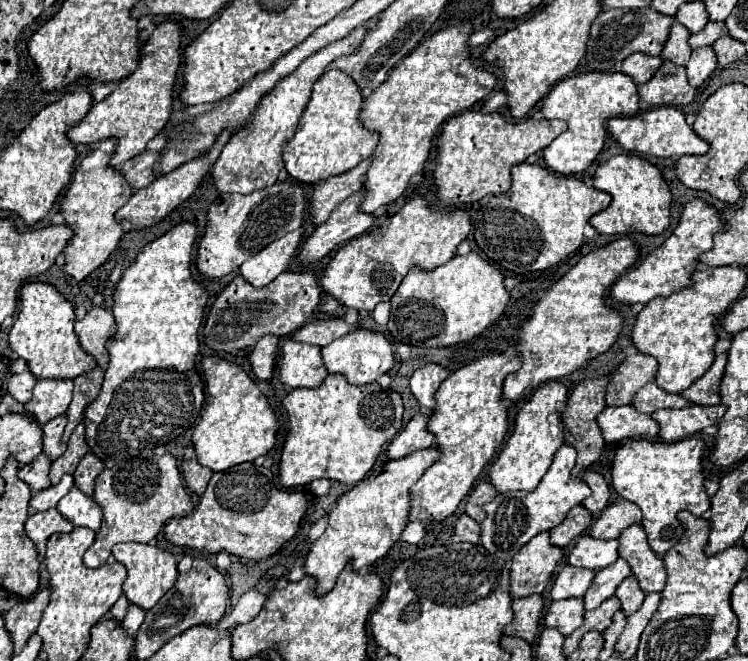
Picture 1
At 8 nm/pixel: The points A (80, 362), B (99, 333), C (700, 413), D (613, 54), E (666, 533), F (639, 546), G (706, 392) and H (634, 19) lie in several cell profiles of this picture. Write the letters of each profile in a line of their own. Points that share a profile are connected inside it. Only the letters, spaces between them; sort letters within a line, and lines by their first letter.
A
B
C
D H
E
F
G

